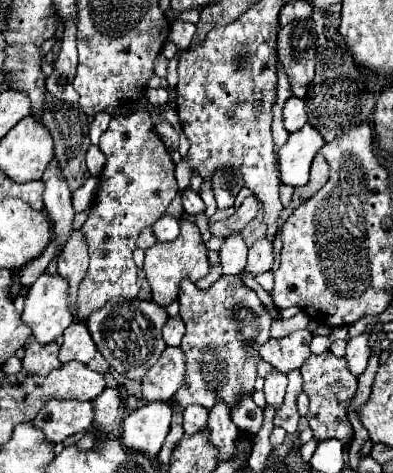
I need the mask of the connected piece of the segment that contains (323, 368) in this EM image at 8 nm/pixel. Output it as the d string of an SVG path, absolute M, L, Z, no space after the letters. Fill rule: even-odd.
M325 352L321 356L311 354L309 362L301 366L301 378L303 378L303 392L309 396L307 420L315 438L319 442L325 438L337 438L343 444L349 444L353 438L353 428L351 422L347 420L345 404L355 396L357 378L349 372L345 358L337 358L331 352Z

